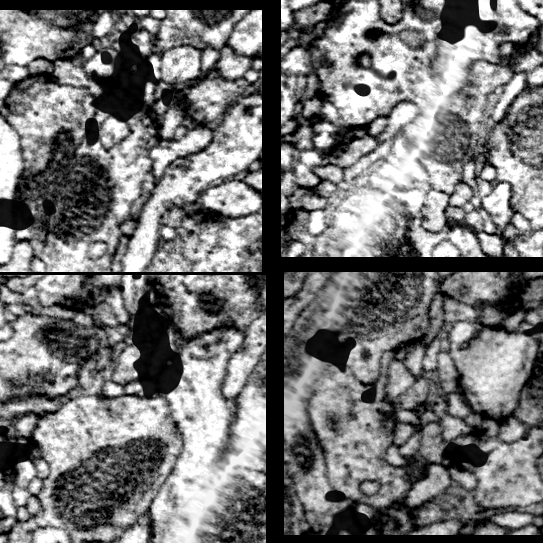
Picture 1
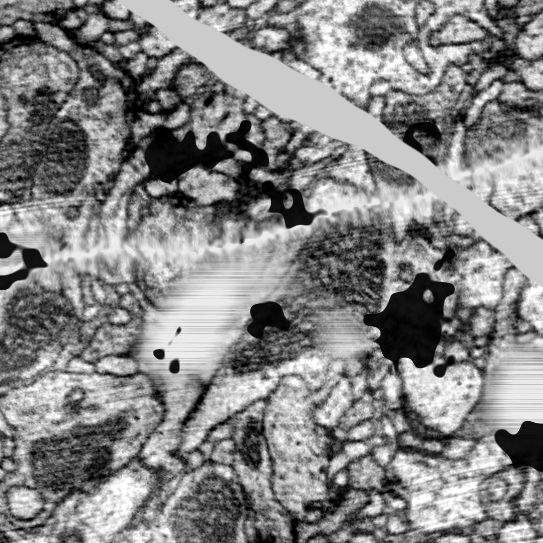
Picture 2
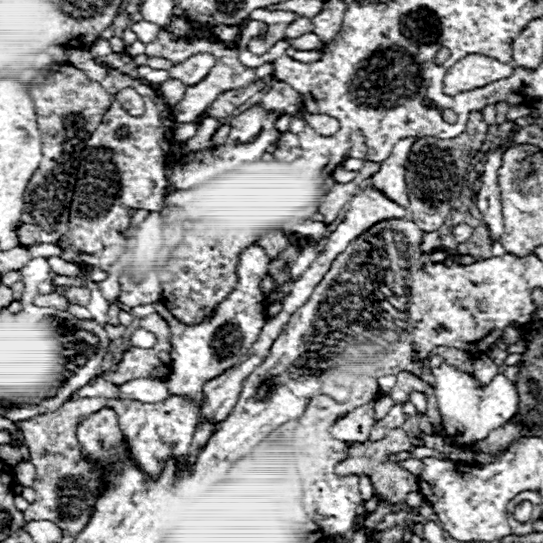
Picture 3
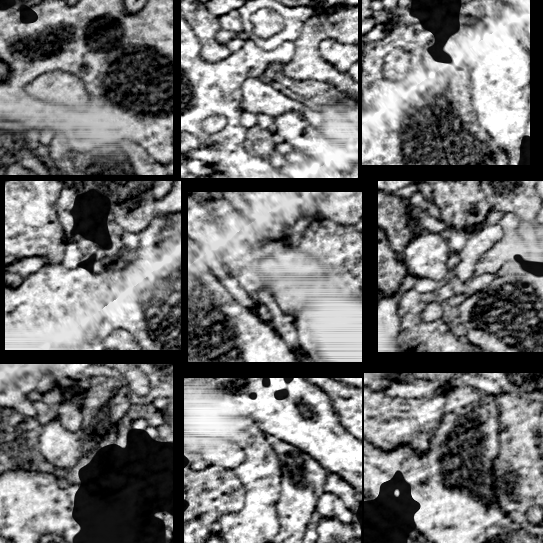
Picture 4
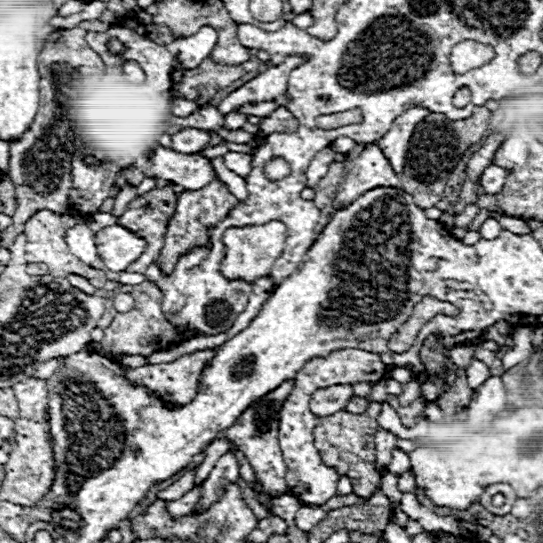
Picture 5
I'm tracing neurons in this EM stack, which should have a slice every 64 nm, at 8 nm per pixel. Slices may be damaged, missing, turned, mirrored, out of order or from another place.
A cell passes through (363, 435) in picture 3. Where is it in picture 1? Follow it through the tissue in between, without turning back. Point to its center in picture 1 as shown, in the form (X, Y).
(400, 381)

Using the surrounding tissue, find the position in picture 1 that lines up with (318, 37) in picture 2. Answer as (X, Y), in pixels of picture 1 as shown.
(337, 70)

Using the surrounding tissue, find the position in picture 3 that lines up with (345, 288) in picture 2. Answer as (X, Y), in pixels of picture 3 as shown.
(367, 314)

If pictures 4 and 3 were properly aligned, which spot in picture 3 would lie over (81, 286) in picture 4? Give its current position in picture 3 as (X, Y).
(492, 274)

